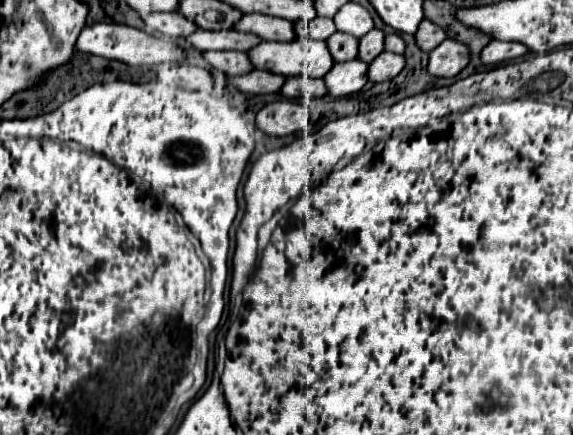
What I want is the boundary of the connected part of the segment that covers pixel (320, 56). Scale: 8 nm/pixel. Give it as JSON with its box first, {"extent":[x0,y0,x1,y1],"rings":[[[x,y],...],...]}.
{"extent":[249,38,333,78],"rings":[[[295,38],[291,42],[261,42],[253,46],[249,52],[249,60],[257,70],[267,70],[281,76],[309,76],[309,78],[323,78],[333,66],[333,58],[325,46],[325,42],[311,40],[311,38]]]}

